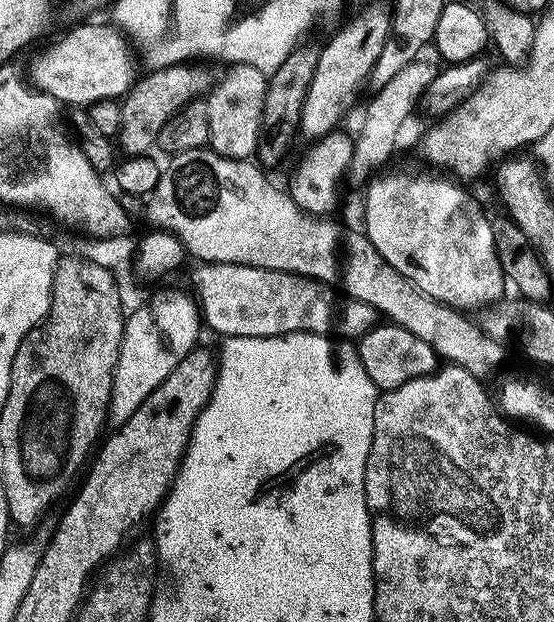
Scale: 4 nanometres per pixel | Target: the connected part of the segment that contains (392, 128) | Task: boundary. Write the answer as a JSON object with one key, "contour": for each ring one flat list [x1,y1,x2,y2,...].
{"contour":[[417,61,409,65,404,72,390,80,388,86,379,92,380,99,374,100,369,105,368,116,364,119,364,128,361,129,360,135,355,136,356,152,350,168,350,179,354,182,363,184,371,180,377,172,384,169,379,169,379,167,384,167,391,161,392,154,400,143,400,126,404,123,403,111,410,110,415,103,417,106,418,100,427,91,434,78,431,65,424,62]]}

